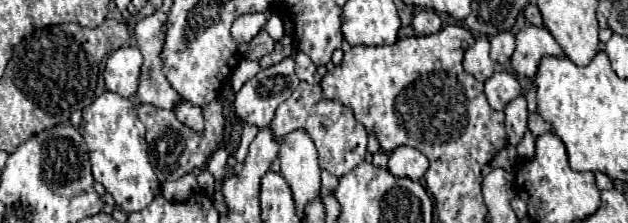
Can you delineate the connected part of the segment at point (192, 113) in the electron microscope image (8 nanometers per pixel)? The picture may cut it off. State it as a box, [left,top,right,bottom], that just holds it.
[175,103,205,133]

